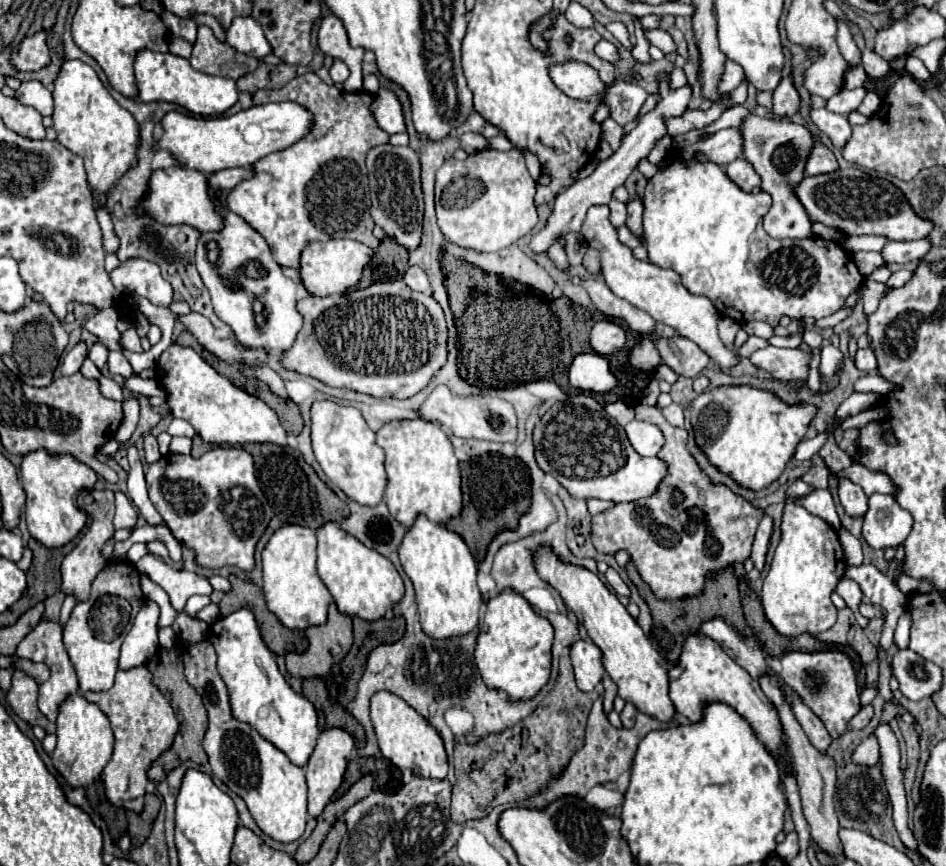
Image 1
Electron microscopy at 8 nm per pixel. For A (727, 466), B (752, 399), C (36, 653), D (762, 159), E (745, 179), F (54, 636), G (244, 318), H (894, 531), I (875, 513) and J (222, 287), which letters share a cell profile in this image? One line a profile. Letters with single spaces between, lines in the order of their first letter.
A B
C F
D
E
G J
H I

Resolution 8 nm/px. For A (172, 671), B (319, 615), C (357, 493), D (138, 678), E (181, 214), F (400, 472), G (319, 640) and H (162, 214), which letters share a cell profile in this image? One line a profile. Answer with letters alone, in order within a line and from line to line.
A
B
C
D
E H
F
G

